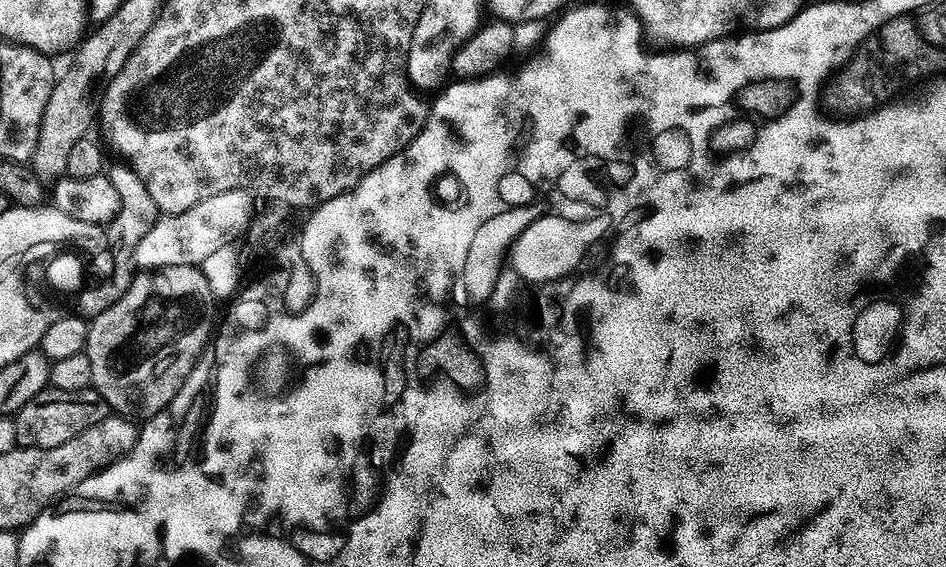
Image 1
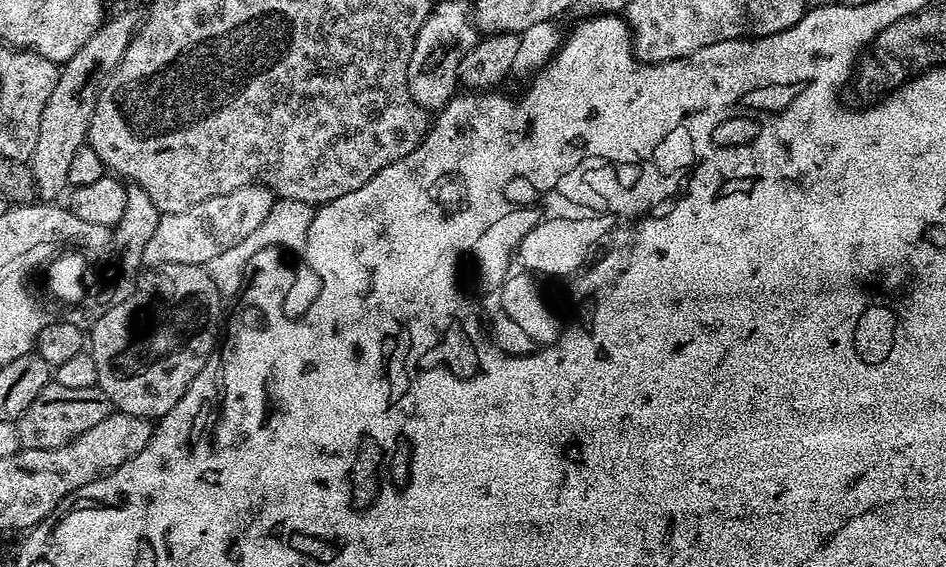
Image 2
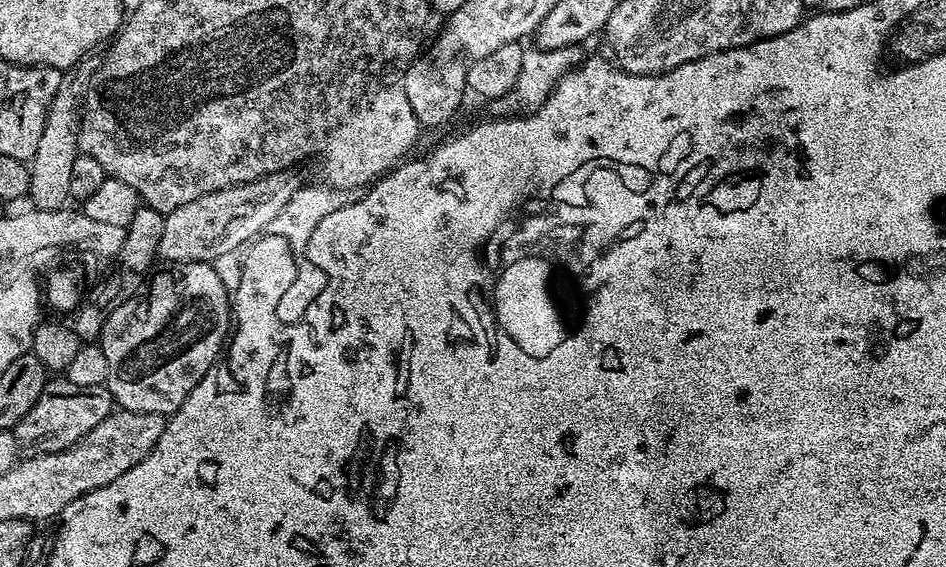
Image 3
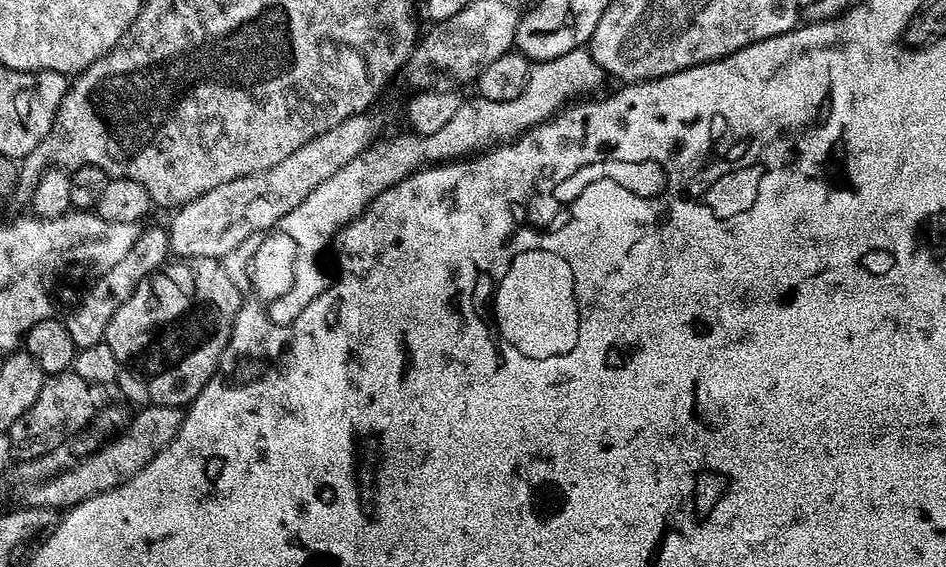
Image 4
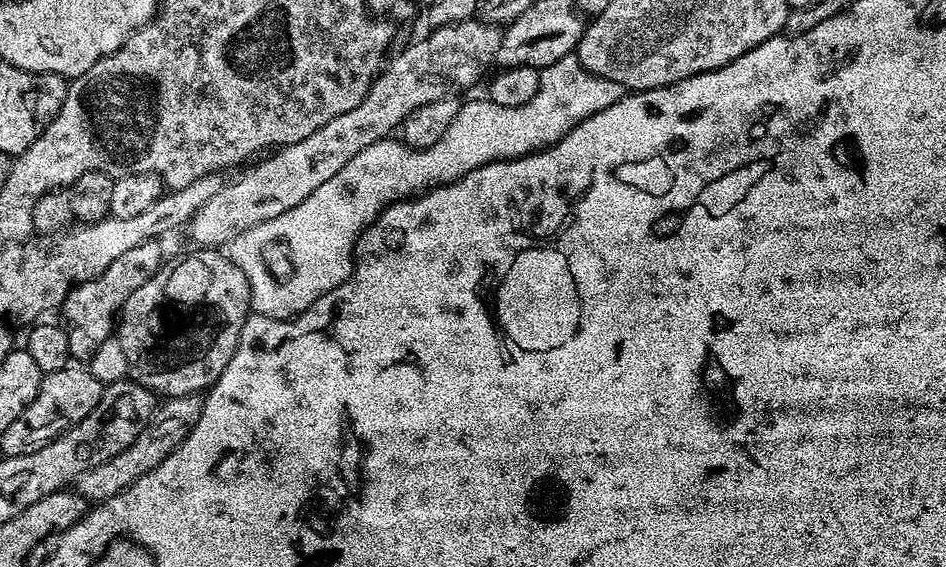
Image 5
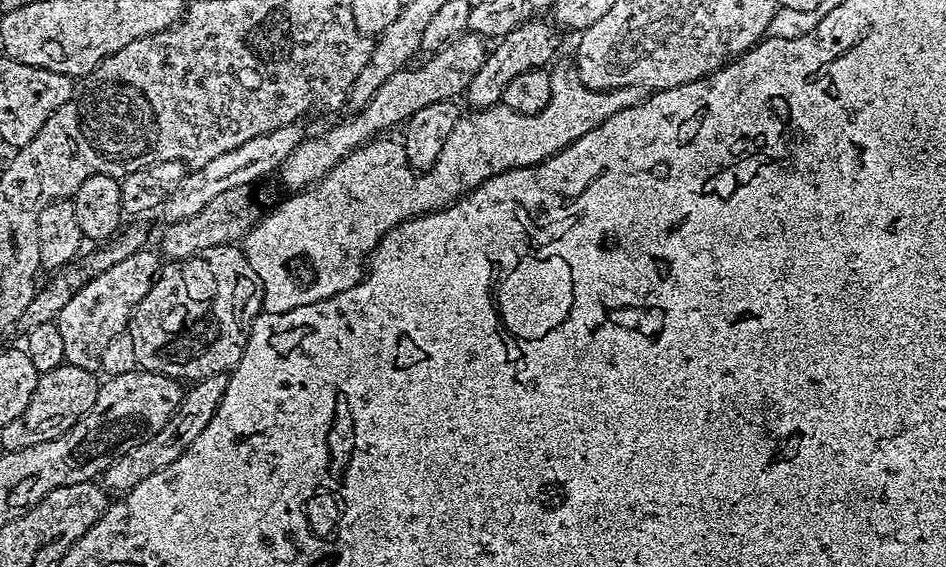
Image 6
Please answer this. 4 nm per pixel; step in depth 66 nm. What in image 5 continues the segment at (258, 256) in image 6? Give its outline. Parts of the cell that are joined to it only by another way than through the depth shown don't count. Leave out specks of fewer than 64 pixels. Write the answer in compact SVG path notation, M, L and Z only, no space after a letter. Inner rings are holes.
M575 54L562 57L553 65L540 69L538 94L526 102L526 106L498 106L498 102L487 98L481 100L464 100L458 114L454 114L454 122L446 126L446 134L434 142L429 148L414 149L408 147L400 138L385 138L374 142L374 146L366 146L362 154L354 154L330 182L322 182L306 202L298 202L294 210L286 210L286 214L278 214L278 218L270 218L242 234L238 234L226 246L226 255L246 274L248 285L252 291L251 311L257 316L274 318L275 320L291 320L307 312L318 298L322 298L330 290L342 286L348 281L354 267L354 253L357 251L360 236L372 223L384 213L385 208L409 198L415 198L442 184L453 184L467 172L477 172L482 166L493 164L496 160L516 160L520 156L528 156L532 152L540 152L551 144L557 144L565 134L574 130L586 118L614 106L623 99L626 89L618 82L610 82L601 76L590 74L582 66ZM273 246L283 246L290 265L288 280L279 284L277 277L269 271L266 263L266 250Z

